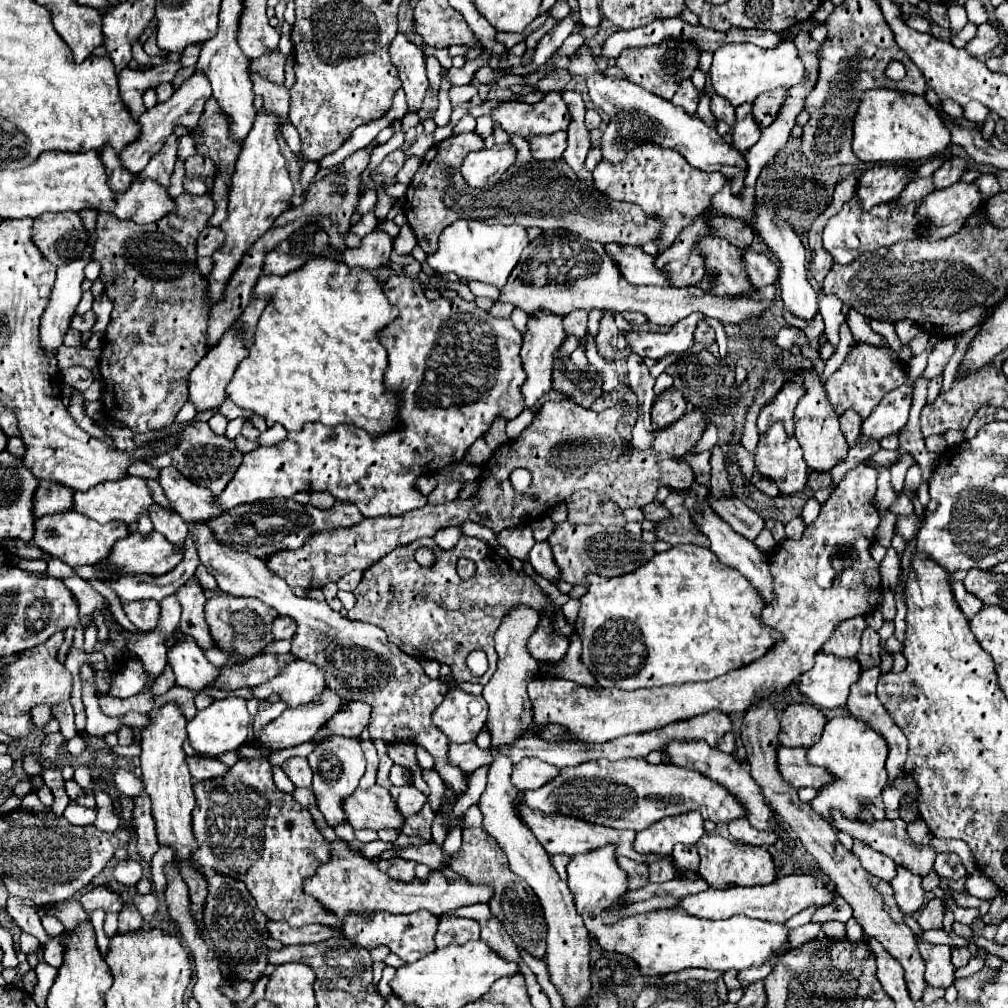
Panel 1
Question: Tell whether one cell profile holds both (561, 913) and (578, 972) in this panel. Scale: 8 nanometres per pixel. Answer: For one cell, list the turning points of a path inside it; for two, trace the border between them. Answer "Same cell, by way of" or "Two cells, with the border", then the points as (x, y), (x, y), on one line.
Same cell, by way of (571, 949), (569, 958)

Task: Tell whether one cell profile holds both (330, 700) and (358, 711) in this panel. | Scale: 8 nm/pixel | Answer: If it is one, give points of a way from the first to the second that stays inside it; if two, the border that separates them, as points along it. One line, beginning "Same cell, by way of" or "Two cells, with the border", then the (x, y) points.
Two cells, with the border (315, 740), (316, 733), (330, 723), (336, 717), (336, 713), (340, 713), (351, 702)

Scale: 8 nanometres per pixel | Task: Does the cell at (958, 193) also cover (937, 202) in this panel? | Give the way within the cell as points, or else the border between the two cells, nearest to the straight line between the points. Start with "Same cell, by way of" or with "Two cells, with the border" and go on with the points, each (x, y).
Same cell, by way of (947, 195)

